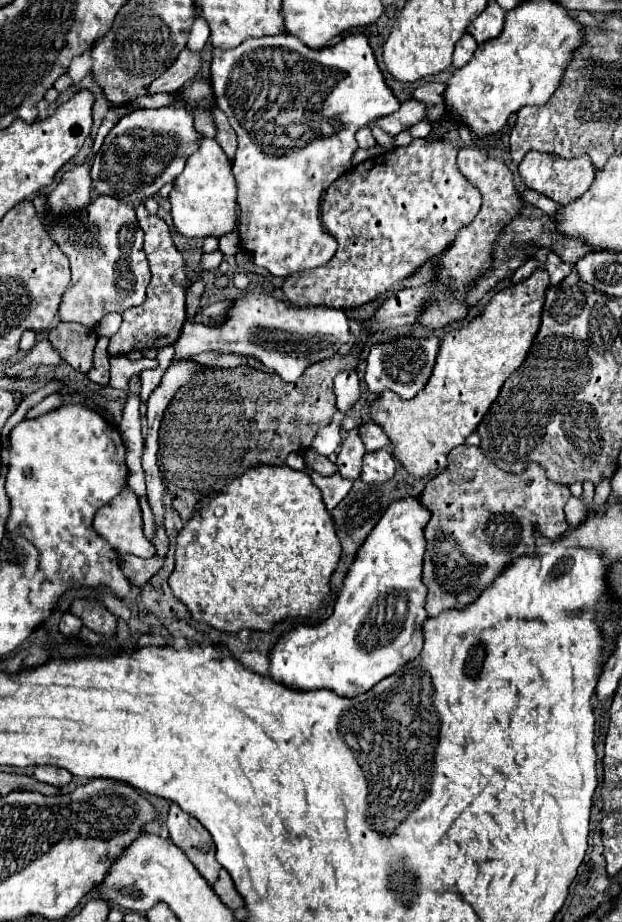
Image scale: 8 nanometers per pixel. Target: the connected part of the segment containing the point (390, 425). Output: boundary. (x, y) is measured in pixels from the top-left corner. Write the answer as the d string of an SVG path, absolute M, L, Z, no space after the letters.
M541 268L527 280L495 292L479 316L445 334L435 360L435 370L417 398L403 400L387 390L369 404L365 418L345 418L343 428L353 430L365 422L375 422L389 436L393 458L405 466L411 476L423 478L431 472L441 472L447 466L451 448L463 444L465 438L475 432L497 398L505 378L525 360L539 330L547 286L547 272Z

